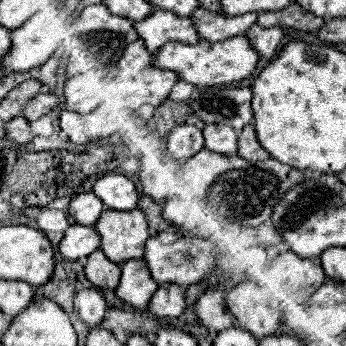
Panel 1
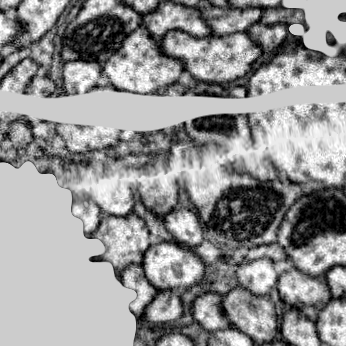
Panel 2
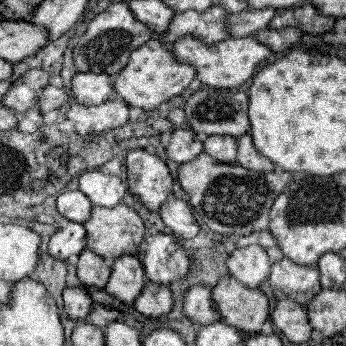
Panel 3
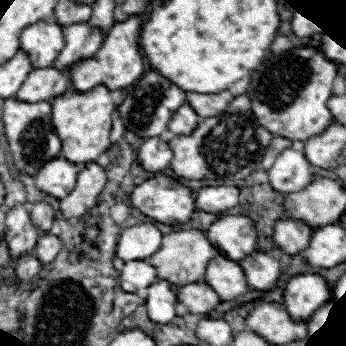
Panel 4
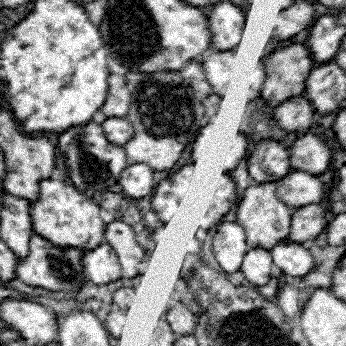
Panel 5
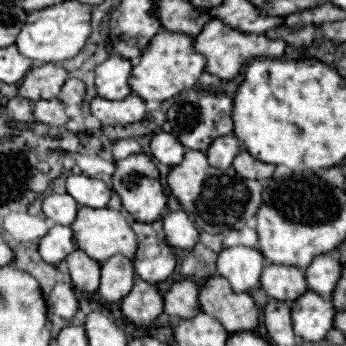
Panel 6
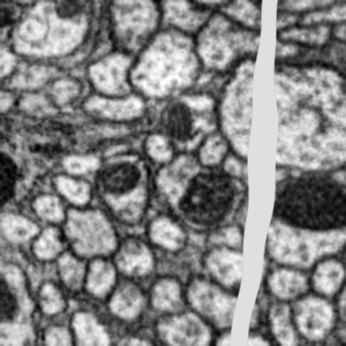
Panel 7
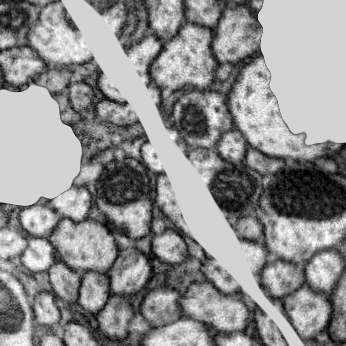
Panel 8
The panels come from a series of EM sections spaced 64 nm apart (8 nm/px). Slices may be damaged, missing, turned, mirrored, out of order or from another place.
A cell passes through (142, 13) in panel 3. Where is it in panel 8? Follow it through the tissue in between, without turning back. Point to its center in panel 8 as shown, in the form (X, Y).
(200, 7)

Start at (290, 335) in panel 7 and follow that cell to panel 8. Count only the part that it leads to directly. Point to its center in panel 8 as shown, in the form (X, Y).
(269, 333)

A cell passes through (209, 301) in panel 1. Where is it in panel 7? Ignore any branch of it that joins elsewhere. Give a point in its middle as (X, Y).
(166, 296)

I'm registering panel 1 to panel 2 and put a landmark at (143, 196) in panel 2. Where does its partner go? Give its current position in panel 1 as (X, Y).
(142, 191)

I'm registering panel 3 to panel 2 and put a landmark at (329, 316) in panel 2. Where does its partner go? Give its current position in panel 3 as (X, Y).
(323, 302)

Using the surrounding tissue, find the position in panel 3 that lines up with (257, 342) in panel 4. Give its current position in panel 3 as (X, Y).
(91, 343)

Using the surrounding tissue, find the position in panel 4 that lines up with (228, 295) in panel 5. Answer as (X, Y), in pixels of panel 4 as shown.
(94, 269)

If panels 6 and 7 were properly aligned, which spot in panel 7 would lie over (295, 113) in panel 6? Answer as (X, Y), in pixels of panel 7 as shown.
(309, 115)

